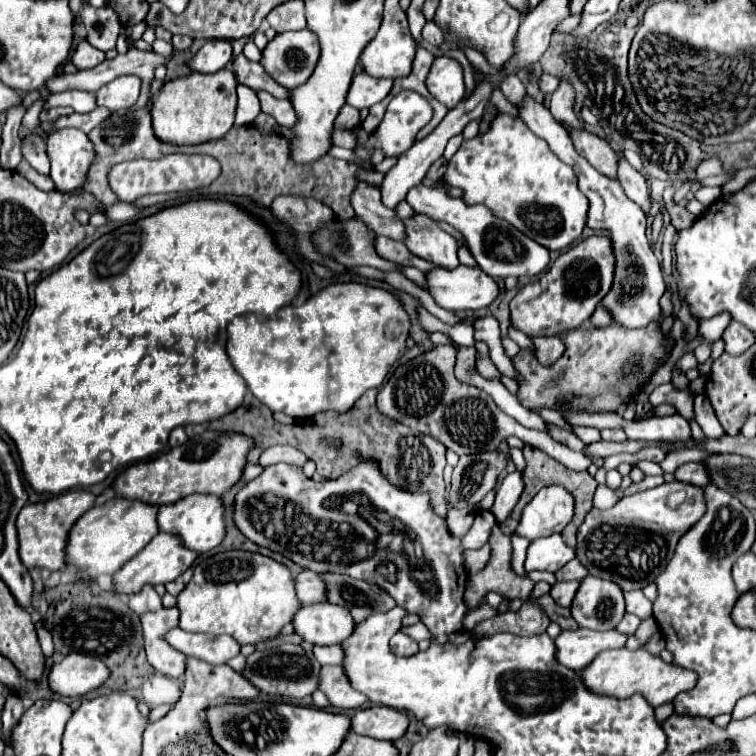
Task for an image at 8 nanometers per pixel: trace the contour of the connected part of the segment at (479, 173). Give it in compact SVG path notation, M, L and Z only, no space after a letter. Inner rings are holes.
M497 113L485 133L461 143L443 177L451 187L465 191L465 203L483 203L497 217L509 221L549 251L569 247L583 233L589 199L579 191L573 169L565 165L521 117Z

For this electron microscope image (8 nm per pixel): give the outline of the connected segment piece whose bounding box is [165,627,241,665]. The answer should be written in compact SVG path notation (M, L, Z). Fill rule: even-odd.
M171 629L165 639L169 641L171 647L183 651L187 657L197 657L203 661L209 661L213 665L223 665L235 655L239 655L241 645L233 641L233 637L217 635L199 635L199 633L187 633L183 629Z

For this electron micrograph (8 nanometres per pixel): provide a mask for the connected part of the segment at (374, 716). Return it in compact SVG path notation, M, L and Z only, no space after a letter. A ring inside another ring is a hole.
M369 707L369 709L359 709L351 717L351 731L357 735L381 739L381 741L395 741L403 737L407 731L409 719L403 711L395 711L389 707Z

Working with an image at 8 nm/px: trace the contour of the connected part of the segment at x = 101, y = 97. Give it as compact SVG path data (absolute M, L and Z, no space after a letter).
M123 75L113 79L109 85L103 85L95 97L97 97L97 105L99 107L107 107L111 111L119 111L119 109L129 109L137 103L139 97L139 89L141 89L141 81L135 75Z

